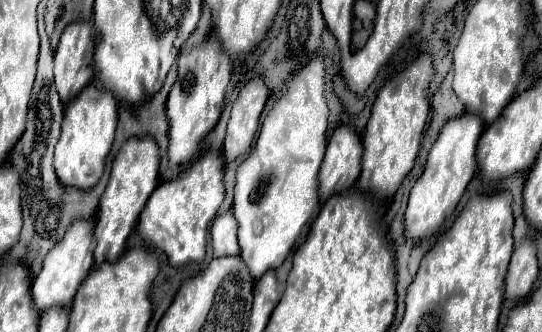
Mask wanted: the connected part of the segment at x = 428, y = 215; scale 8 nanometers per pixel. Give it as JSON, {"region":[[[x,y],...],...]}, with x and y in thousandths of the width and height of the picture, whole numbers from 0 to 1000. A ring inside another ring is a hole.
{"region":[[[854,343],[847,355],[828,361],[817,380],[810,416],[792,452],[784,512],[755,584],[755,614],[747,639],[747,705],[755,717],[777,723],[799,711],[817,681],[817,669],[839,639],[847,596],[854,590],[862,554],[869,548],[880,512],[876,440],[887,398],[891,398],[891,367],[887,355],[880,355],[880,343]]]}

